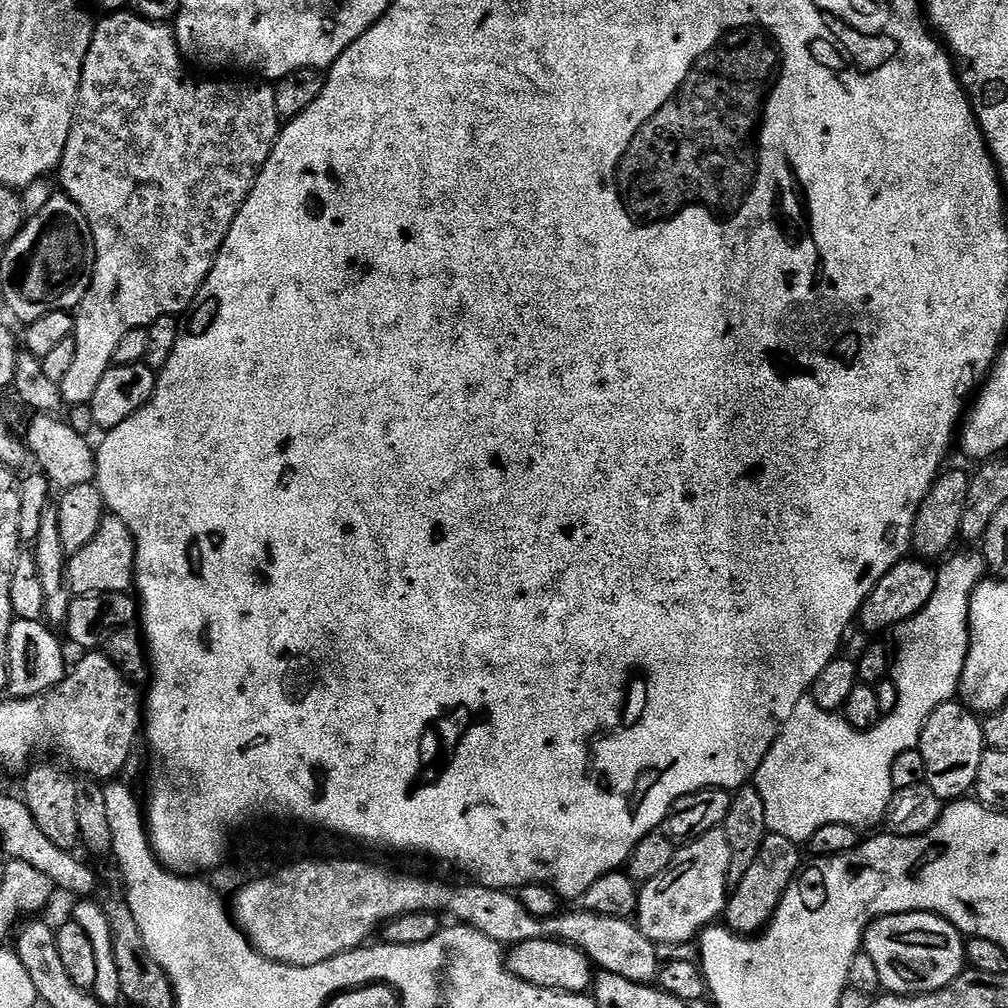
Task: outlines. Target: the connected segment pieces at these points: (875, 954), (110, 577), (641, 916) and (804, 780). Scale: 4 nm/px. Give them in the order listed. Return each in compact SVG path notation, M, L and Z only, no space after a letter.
M903 912L873 920L864 933L862 948L870 958L874 958L874 966L878 966L880 986L885 993L894 996L925 996L927 992L937 992L942 990L942 986L950 986L950 982L954 982L954 978L958 978L965 971L965 943L965 937L959 930L936 913Z
M105 515L98 534L89 545L68 558L68 586L73 596L82 594L106 594L107 592L131 593L136 579L136 543L130 526L122 518Z
M723 827L677 847L674 862L666 871L640 888L635 915L640 932L657 946L695 941L705 928L723 917L730 895L729 874L730 842Z
M959 551L949 555L947 559L939 565L941 568L938 568L936 572L937 586L934 590L933 597L927 602L925 608L895 629L894 679L898 686L898 706L894 706L892 713L883 717L880 724L871 728L869 732L859 732L858 729L851 728L850 725L844 721L843 715L822 710L810 698L806 698L802 702L798 702L798 706L794 706L794 714L790 714L790 718L785 722L783 728L781 728L778 738L774 742L774 746L766 754L762 766L758 766L754 777L754 786L762 794L762 802L768 805L768 826L769 829L774 830L775 835L781 836L782 838L790 838L795 844L803 845L815 832L822 830L822 826L849 824L849 826L854 829L864 830L867 824L876 824L879 820L881 823L881 821L887 817L888 807L892 801L892 793L894 791L892 783L890 782L890 766L894 766L894 758L898 758L898 754L902 754L905 748L919 748L920 731L926 726L930 714L934 714L934 710L938 710L938 706L949 703L949 701L957 695L960 686L962 670L966 662L966 654L968 653L968 611L970 610L970 602L972 601L972 592L979 586L980 581L985 579L986 565L984 563L984 557L979 551L958 552Z

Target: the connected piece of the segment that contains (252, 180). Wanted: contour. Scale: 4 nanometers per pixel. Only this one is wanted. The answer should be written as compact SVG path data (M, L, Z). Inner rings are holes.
M121 10L105 15L104 21L96 24L96 33L92 36L92 45L86 54L86 62L80 79L80 93L76 99L76 113L72 119L70 138L66 142L66 150L60 159L58 177L63 195L70 197L86 214L88 225L92 231L92 241L96 247L96 264L92 268L92 281L88 293L74 316L74 362L70 366L66 378L58 383L62 390L65 405L91 405L94 390L98 390L98 382L102 382L102 374L112 367L114 350L130 334L139 328L149 328L160 316L176 316L189 311L198 294L198 290L206 282L210 270L220 253L220 247L226 242L226 234L230 234L230 226L242 210L246 198L256 185L258 174L266 166L276 144L282 121L274 106L274 87L268 82L257 82L252 78L236 78L240 80L195 80L187 72L186 61L180 54L176 44L175 31L168 24L151 24L128 10Z

